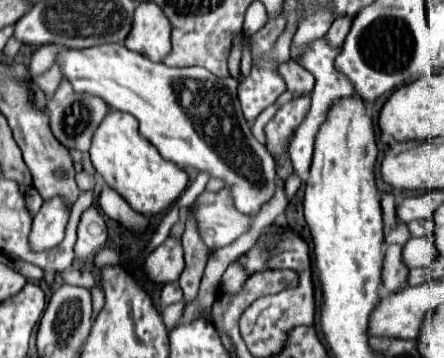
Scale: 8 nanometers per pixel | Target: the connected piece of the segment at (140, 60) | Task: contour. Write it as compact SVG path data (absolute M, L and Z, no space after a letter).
M102 44L84 50L64 50L58 54L56 62L62 66L62 74L70 80L76 92L88 92L100 96L120 112L132 114L140 122L140 132L148 138L162 158L182 166L182 168L196 168L210 172L210 176L224 178L226 184L232 188L234 204L240 212L256 216L260 206L268 202L274 194L274 158L270 152L254 140L250 132L250 124L242 116L236 88L238 82L234 78L218 78L206 68L168 68L164 64L146 60L146 56L128 50L124 44Z

